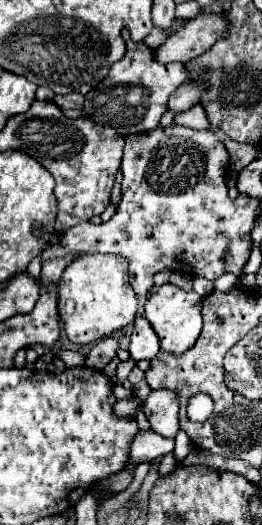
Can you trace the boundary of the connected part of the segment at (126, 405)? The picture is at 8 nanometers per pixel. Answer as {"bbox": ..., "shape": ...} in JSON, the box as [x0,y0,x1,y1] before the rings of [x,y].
{"bbox":[115,397,139,417],"shape":[[[137,397],[135,399],[123,399],[123,401],[117,401],[115,413],[123,415],[123,417],[135,417],[137,407],[139,407],[139,399]]]}

